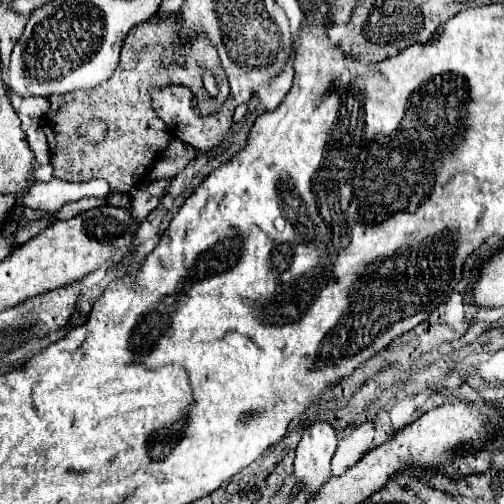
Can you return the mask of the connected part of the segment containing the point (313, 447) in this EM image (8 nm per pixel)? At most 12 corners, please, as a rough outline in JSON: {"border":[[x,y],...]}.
{"border":[[313,423],[295,451],[295,479],[309,497],[331,479],[337,435]]}

